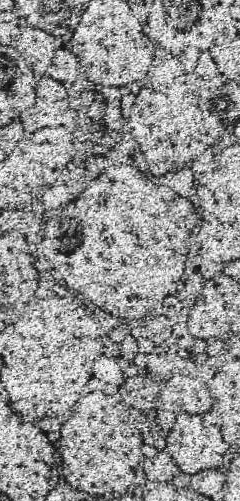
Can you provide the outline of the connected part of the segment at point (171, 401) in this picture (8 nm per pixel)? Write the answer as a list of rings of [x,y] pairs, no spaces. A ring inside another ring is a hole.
[[[175,372],[167,386],[159,392],[157,402],[157,422],[159,426],[169,432],[175,424],[177,414],[205,414],[211,410],[211,396],[205,384],[199,378],[193,378],[183,372]]]

